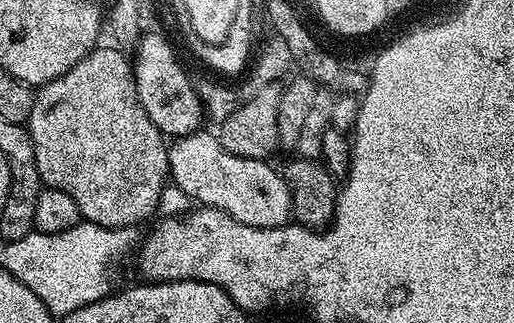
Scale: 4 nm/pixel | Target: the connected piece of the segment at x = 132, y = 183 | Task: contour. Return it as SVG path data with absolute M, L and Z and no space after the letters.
M99 45L95 47L79 63L72 65L72 69L68 69L68 73L64 73L56 81L52 81L41 88L34 96L28 126L36 149L36 169L40 173L43 184L52 189L60 189L60 193L68 193L68 197L72 197L72 201L76 201L85 222L95 223L101 227L119 229L118 227L130 227L133 223L142 223L154 210L156 212L159 210L162 202L162 190L168 185L170 173L168 143L162 132L156 129L156 125L152 125L148 113L144 113L144 105L140 101L136 81L134 80L133 62L116 46L109 45L109 47L105 47L105 45Z

